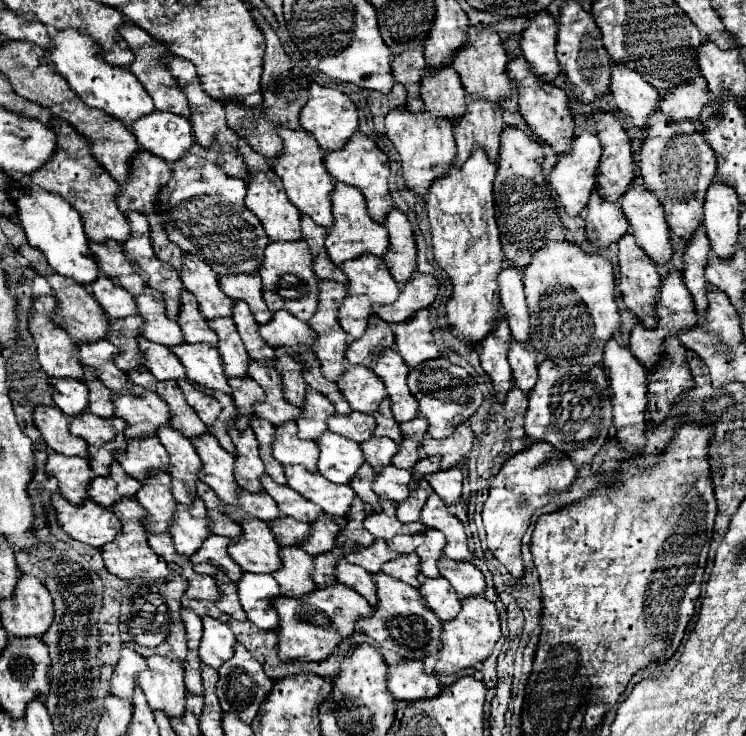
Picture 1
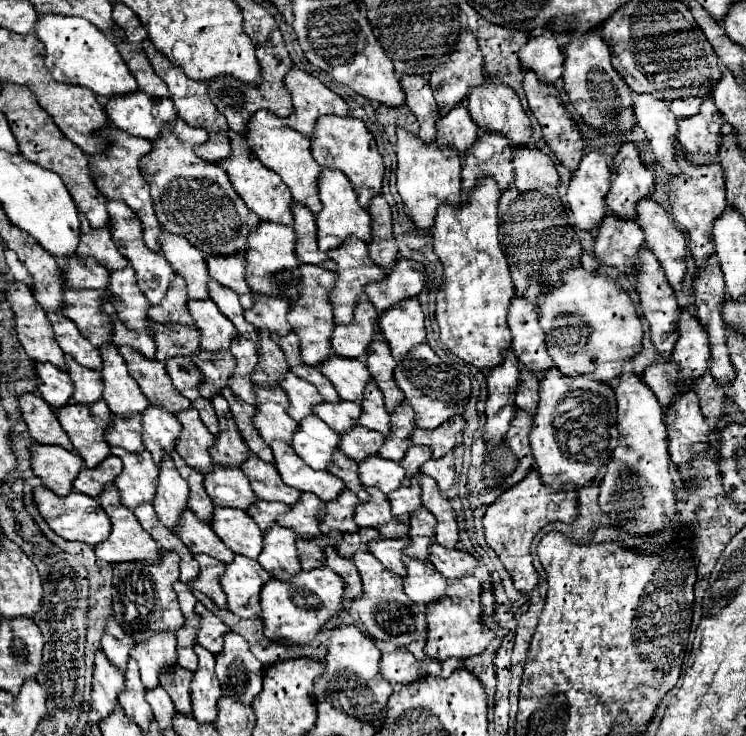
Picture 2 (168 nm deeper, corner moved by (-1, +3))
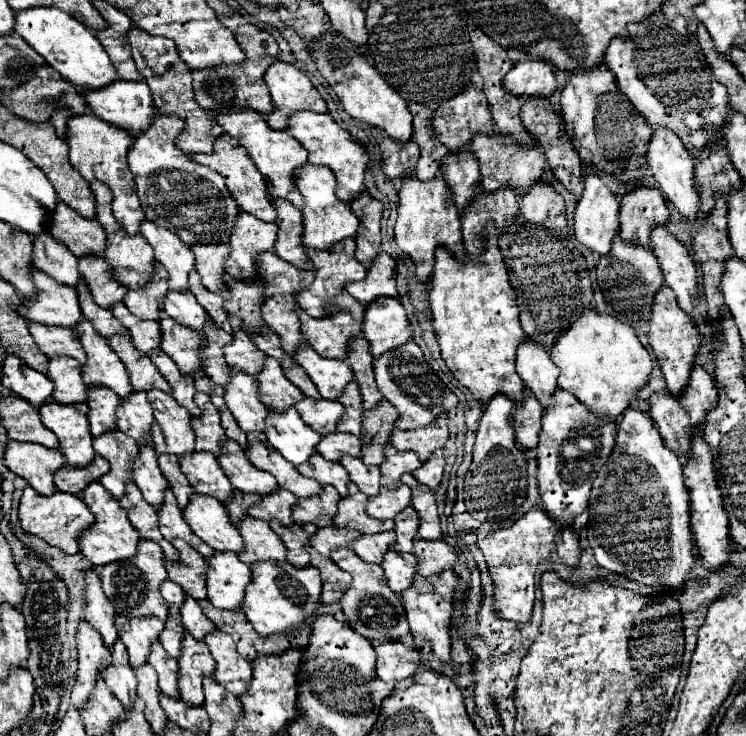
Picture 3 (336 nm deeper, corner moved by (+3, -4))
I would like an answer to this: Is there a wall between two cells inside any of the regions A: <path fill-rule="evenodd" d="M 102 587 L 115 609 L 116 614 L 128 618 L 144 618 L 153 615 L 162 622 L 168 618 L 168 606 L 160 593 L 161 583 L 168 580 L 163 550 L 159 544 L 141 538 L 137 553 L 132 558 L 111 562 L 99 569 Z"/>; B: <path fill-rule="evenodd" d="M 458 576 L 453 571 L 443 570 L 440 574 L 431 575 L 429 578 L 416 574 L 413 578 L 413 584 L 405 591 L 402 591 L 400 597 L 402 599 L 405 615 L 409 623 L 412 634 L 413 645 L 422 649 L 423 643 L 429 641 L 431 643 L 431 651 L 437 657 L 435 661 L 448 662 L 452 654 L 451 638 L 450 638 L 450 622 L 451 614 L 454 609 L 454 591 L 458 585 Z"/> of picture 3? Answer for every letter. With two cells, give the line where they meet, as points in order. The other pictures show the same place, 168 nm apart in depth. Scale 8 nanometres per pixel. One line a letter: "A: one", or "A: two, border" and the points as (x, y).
A: one
B: one

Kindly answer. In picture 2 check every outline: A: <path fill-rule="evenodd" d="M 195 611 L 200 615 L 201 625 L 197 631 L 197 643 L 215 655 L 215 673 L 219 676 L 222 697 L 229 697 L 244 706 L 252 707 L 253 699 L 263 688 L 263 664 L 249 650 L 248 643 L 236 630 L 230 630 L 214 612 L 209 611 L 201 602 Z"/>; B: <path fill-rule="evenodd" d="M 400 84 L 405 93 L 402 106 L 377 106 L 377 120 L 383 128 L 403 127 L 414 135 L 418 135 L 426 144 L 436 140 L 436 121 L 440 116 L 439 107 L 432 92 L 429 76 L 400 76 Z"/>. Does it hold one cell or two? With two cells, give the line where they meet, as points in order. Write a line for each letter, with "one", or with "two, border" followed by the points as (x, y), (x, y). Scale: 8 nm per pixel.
A: two, border (231, 630), (223, 637), (221, 651), (215, 655)
B: two, border (406, 104), (416, 118), (418, 134)

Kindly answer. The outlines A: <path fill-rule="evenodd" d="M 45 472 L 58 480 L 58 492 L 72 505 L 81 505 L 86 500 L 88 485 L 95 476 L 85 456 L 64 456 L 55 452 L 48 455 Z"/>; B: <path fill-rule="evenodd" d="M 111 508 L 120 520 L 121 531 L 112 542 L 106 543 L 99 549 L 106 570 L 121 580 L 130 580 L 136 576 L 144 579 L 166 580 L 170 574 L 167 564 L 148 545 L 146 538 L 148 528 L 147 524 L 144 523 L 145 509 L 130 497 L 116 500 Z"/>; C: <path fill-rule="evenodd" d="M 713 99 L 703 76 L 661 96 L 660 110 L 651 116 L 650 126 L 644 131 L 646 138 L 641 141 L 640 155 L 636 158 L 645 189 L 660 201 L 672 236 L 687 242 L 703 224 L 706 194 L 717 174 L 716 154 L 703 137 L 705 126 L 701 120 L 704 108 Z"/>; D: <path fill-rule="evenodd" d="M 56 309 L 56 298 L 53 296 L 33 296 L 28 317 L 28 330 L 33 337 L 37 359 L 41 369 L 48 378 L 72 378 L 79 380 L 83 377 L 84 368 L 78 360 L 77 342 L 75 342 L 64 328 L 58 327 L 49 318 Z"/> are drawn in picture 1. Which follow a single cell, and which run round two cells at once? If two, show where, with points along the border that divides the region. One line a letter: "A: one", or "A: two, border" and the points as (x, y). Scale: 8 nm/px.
A: one
B: one
C: two, border (659, 111), (670, 121), (690, 121), (697, 130), (702, 132)
D: one

